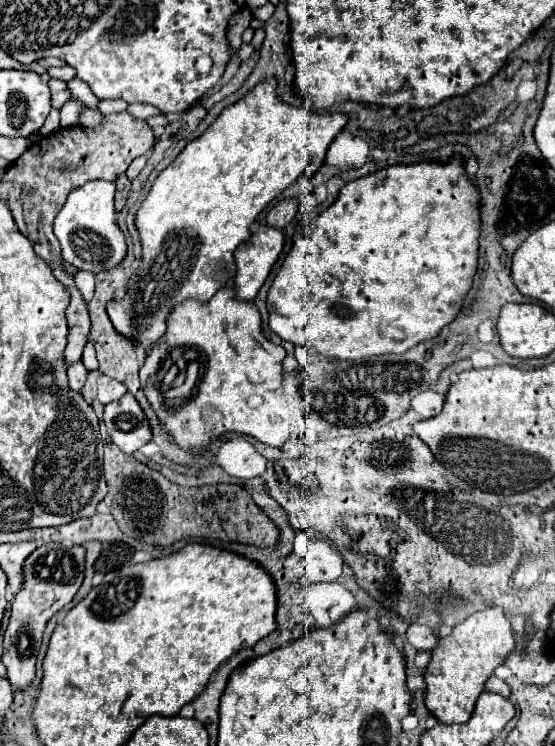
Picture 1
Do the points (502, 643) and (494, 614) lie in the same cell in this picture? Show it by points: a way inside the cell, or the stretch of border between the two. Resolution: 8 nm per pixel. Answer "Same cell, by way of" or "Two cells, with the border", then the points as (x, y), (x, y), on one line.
Same cell, by way of (499, 629)

